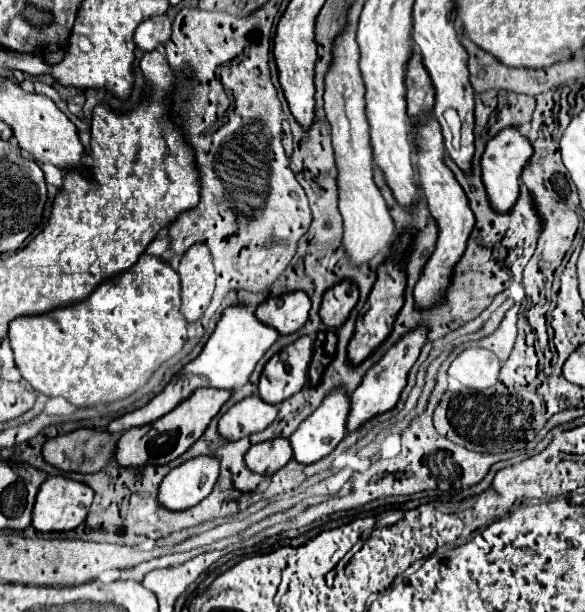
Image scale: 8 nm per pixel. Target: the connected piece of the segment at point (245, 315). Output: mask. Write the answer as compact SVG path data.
M231 306L231 308L227 308L223 312L221 320L217 322L215 332L211 334L211 338L203 346L203 352L193 362L185 364L173 376L173 380L165 386L165 390L161 394L157 394L149 404L145 404L143 408L137 408L133 412L127 412L125 416L113 420L105 428L105 432L121 434L121 432L125 432L129 428L147 426L147 424L159 420L161 416L165 416L167 412L171 412L173 408L177 408L197 388L217 388L217 390L237 390L237 388L241 388L243 384L247 384L251 372L255 370L255 364L263 358L263 354L269 350L269 346L277 338L279 338L277 332L273 332L273 328L267 328L265 324L257 322L257 318L253 316L251 310L247 310L247 306Z

